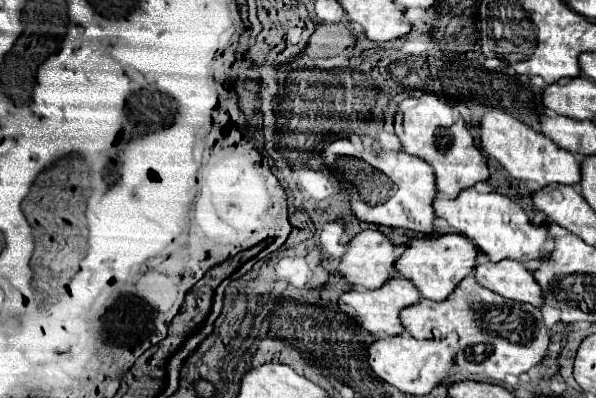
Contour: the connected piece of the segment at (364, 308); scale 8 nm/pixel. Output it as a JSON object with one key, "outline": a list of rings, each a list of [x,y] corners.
{"outline":[[[390,278],[388,282],[384,282],[384,286],[380,286],[380,290],[364,290],[364,288],[352,288],[344,294],[340,294],[340,300],[338,300],[338,308],[352,316],[364,330],[372,332],[376,338],[382,338],[382,336],[396,336],[396,334],[402,334],[404,328],[400,326],[400,320],[398,320],[398,312],[406,306],[412,306],[420,300],[416,288],[412,282],[404,280],[404,278]]]}

